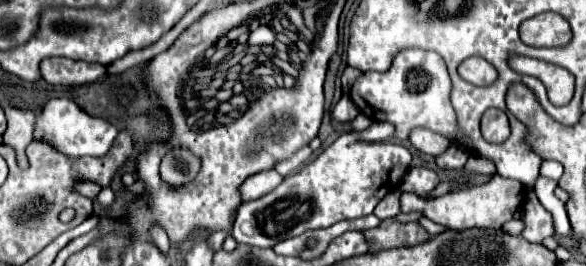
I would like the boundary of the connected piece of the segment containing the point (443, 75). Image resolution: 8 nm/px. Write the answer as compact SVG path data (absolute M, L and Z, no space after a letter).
M421 48L401 50L401 54L397 54L393 58L393 64L391 64L391 68L387 72L365 72L355 82L355 86L351 90L351 98L359 106L359 110L363 114L367 110L373 120L387 120L387 122L391 122L395 126L395 138L399 138L399 140L405 140L413 128L423 126L423 128L429 128L429 130L449 138L451 144L455 144L455 146L465 146L465 140L461 138L461 132L457 130L457 116L455 116L453 106L451 106L449 94L451 94L451 78L447 74L445 60L437 52L421 50Z

